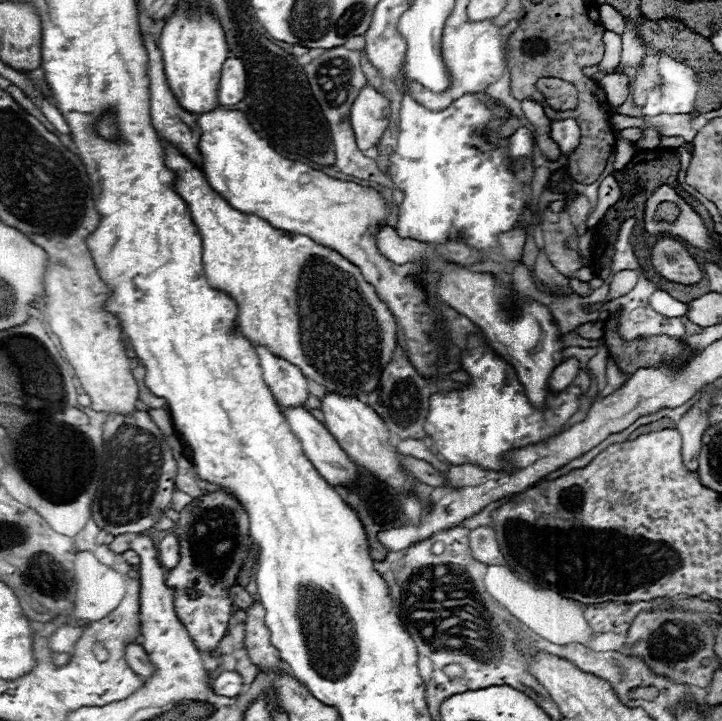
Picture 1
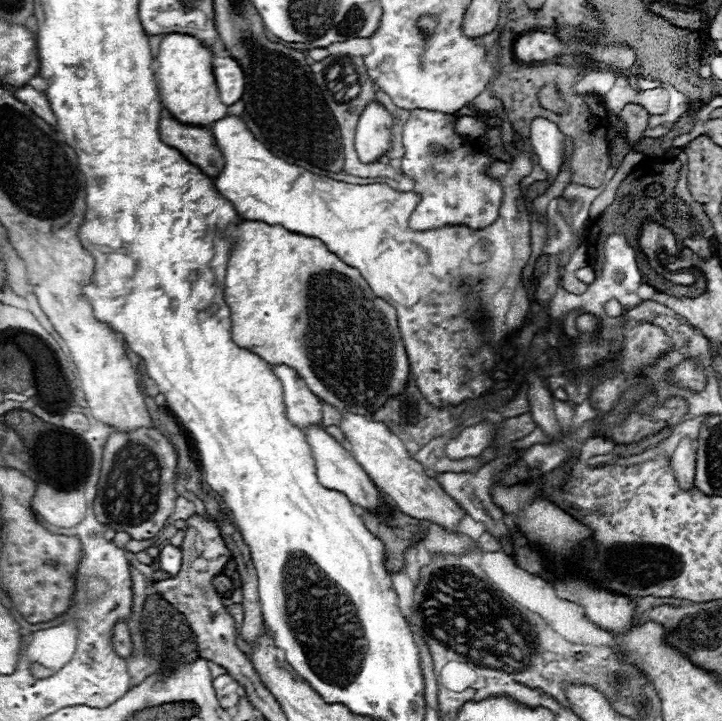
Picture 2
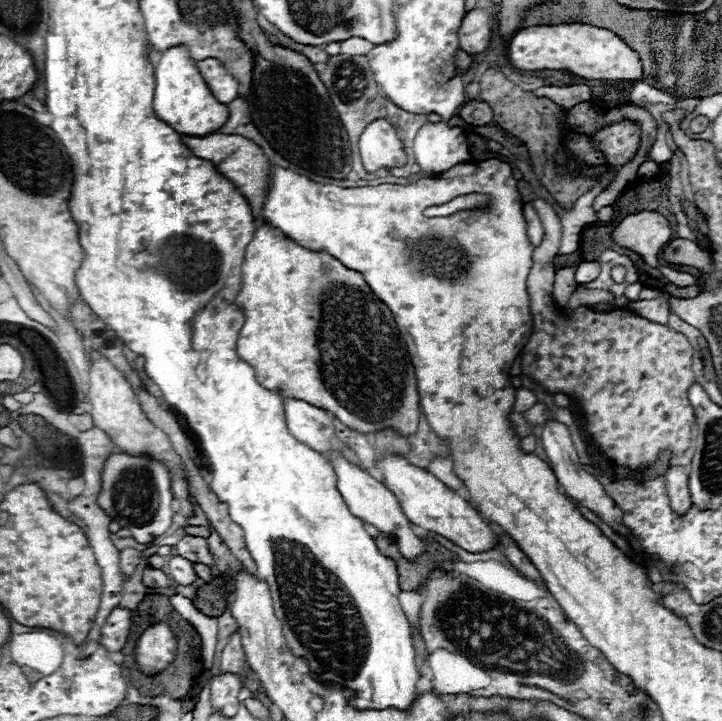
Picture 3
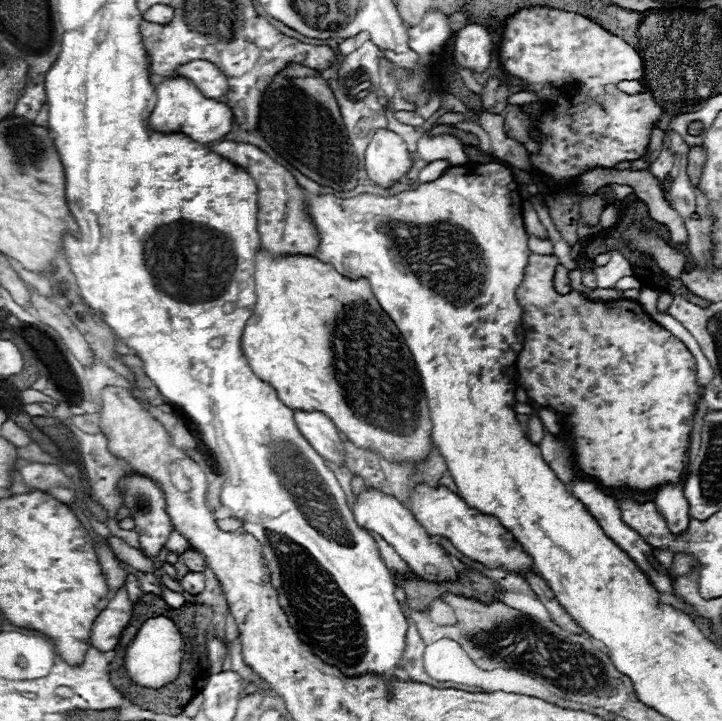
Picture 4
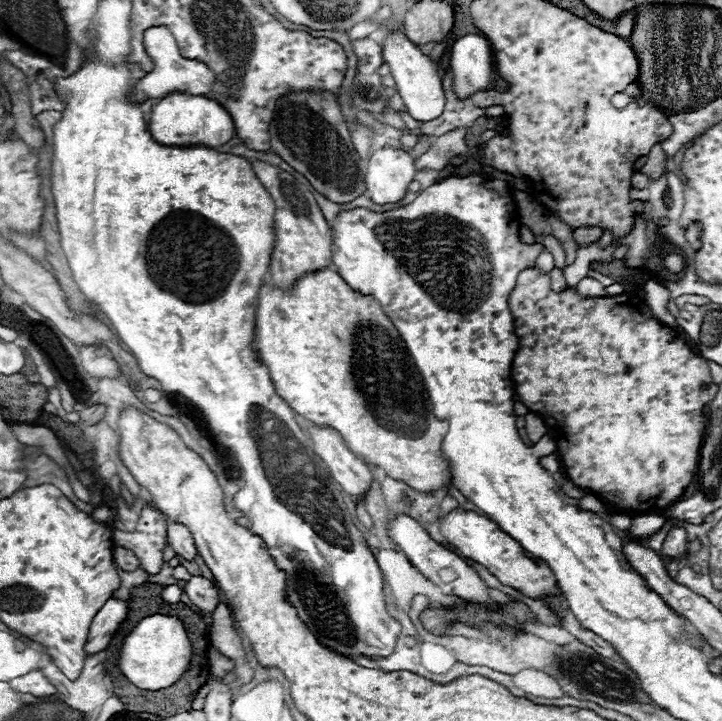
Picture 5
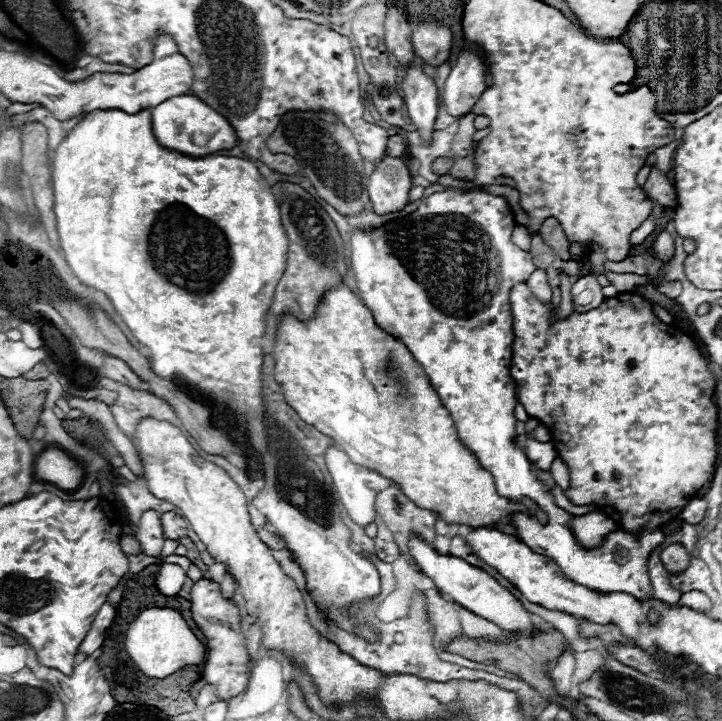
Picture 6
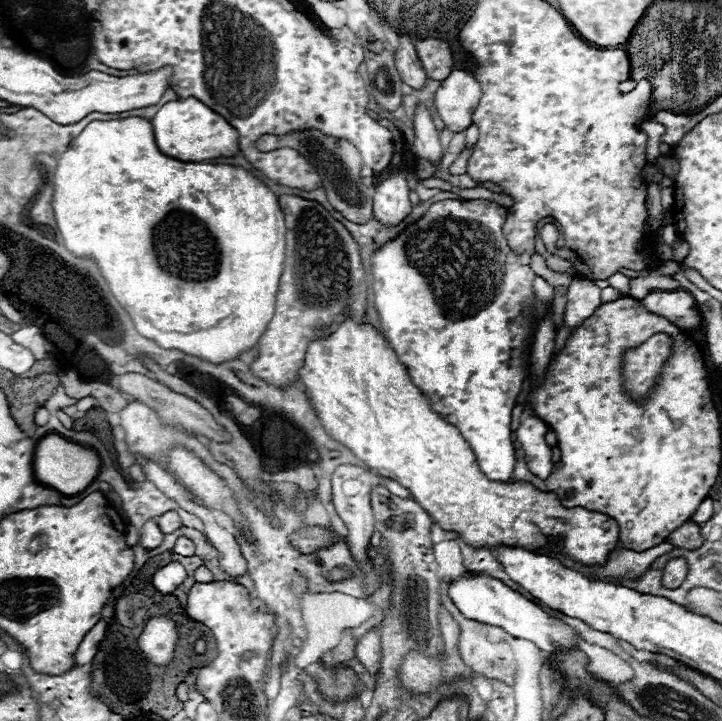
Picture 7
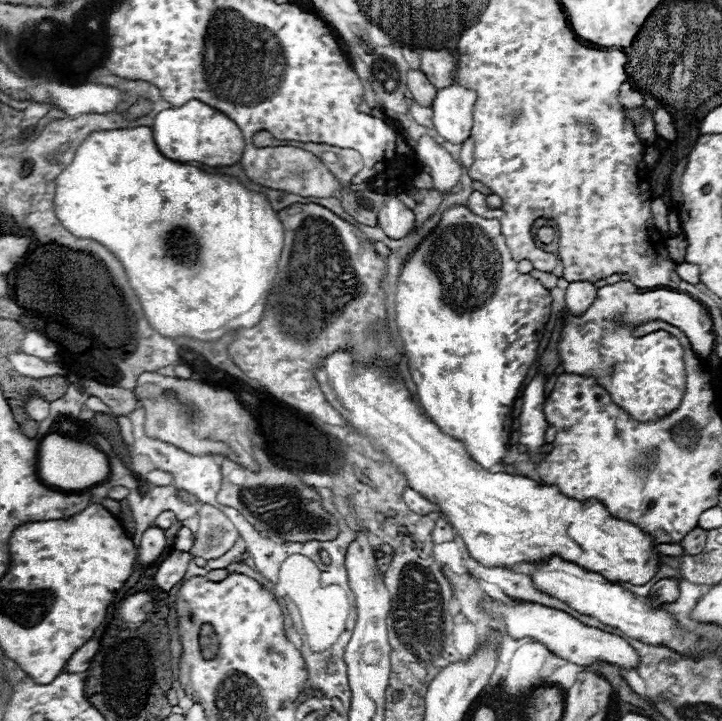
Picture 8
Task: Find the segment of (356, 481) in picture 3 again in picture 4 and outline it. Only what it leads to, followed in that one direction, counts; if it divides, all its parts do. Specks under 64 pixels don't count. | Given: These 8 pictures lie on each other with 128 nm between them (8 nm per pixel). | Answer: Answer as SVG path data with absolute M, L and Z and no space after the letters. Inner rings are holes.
M364 490L354 506L354 518L360 526L374 530L390 546L394 546L394 550L410 564L414 574L422 576L424 580L430 580L430 582L458 580L458 570L454 568L446 550L438 544L432 544L430 534L418 524L418 520L410 514L410 510L404 504L400 504L398 500L394 500L392 496L388 496L384 492L376 492L376 490Z

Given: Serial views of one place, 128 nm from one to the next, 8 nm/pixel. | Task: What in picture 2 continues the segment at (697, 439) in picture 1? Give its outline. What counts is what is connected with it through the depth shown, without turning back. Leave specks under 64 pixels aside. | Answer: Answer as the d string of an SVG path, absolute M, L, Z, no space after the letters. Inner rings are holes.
M684 438L672 460L670 460L670 466L674 470L674 476L676 476L676 482L682 490L690 490L694 486L694 472L696 472L696 446Z

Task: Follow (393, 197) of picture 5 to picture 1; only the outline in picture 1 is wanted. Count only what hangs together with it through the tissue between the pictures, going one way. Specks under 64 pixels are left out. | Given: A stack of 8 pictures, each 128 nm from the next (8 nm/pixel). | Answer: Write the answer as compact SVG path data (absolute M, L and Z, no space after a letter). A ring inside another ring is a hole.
M366 86L350 110L350 124L356 136L358 148L364 152L378 144L384 130L388 128L390 104L372 86Z

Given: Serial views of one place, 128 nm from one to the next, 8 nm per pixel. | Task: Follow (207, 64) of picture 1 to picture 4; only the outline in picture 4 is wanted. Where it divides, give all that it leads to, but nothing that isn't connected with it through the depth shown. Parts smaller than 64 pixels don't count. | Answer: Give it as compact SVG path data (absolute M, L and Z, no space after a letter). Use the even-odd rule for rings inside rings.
M164 78L156 86L156 106L148 118L152 130L162 134L186 134L200 144L212 144L222 140L234 122L234 114L226 104L220 104L212 98L204 98L200 90L186 78Z

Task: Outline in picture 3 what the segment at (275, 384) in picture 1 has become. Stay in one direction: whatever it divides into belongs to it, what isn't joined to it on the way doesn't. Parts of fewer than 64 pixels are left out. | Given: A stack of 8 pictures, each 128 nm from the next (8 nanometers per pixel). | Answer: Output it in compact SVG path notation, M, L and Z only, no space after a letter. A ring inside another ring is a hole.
M294 398L284 400L284 410L286 410L286 424L298 440L302 440L320 454L332 450L334 418L330 412Z

